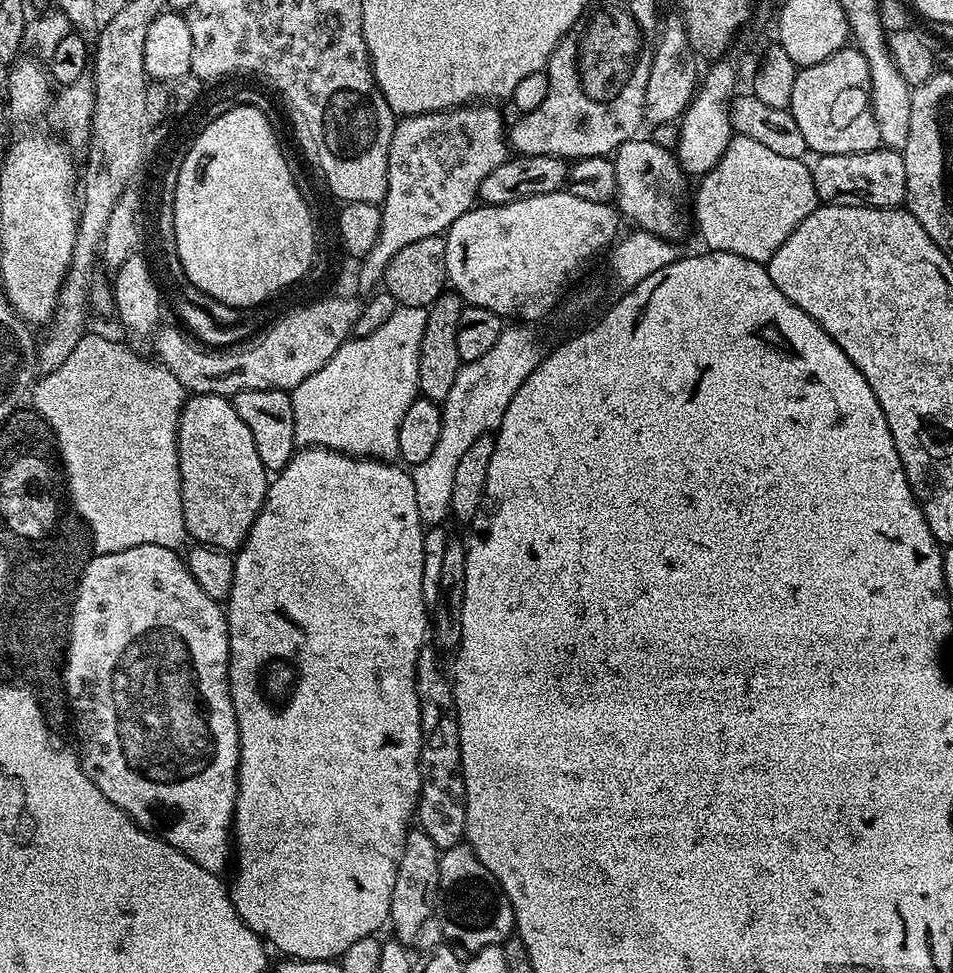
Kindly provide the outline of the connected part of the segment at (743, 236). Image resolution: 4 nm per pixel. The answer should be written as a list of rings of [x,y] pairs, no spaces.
[[[733,135],[722,158],[697,183],[694,212],[704,246],[709,251],[738,254],[748,261],[766,264],[794,229],[819,207],[811,167],[804,163],[803,159],[785,158],[767,149],[754,138]]]

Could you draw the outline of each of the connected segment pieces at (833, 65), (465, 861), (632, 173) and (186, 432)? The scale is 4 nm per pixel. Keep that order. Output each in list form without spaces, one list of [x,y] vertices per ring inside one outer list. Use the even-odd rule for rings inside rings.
[[[854,46],[840,48],[830,58],[797,71],[790,111],[813,153],[858,154],[881,147],[872,113],[871,89],[870,66],[866,66],[866,58]]]
[[[467,842],[455,844],[441,851],[438,862],[438,894],[436,895],[434,916],[442,926],[445,941],[451,942],[457,949],[465,948],[465,953],[468,954],[482,950],[486,946],[503,945],[504,941],[513,935],[516,927],[510,898],[504,893],[502,886],[494,878],[494,874],[490,874],[490,870],[486,870],[486,866],[482,866],[478,854],[474,854],[474,850]]]
[[[633,138],[614,153],[618,174],[618,190],[614,201],[625,221],[633,220],[642,232],[652,232],[666,240],[679,241],[684,232],[684,180],[686,173],[669,149],[658,146],[650,138]]]
[[[192,394],[185,399],[180,421],[176,424],[176,453],[180,459],[180,497],[185,533],[195,543],[220,548],[229,554],[243,548],[244,539],[250,534],[264,505],[270,474],[262,466],[262,458],[258,458],[258,450],[254,447],[254,437],[246,422],[238,418],[238,410],[234,410],[229,397]]]

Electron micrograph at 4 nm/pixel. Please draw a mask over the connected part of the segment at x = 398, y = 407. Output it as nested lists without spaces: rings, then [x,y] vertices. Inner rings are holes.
[[[398,306],[394,310],[390,322],[386,322],[386,326],[374,330],[374,334],[356,336],[345,340],[344,344],[330,358],[330,362],[326,362],[326,366],[322,366],[322,370],[314,370],[314,374],[310,374],[310,378],[306,378],[306,382],[302,385],[305,412],[302,412],[302,415],[297,414],[294,418],[294,438],[297,445],[304,448],[329,448],[335,452],[342,452],[346,456],[357,458],[371,458],[385,462],[395,461],[400,454],[398,450],[398,426],[402,426],[402,414],[406,414],[406,410],[410,410],[410,406],[418,399],[418,354],[422,346],[422,334],[426,330],[427,317],[428,310],[426,308],[401,308]]]

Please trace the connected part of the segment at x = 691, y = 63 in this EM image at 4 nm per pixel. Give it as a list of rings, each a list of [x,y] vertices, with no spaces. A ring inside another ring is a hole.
[[[679,15],[663,17],[662,27],[658,32],[658,43],[656,45],[656,53],[652,59],[650,66],[650,78],[646,82],[646,94],[644,95],[644,119],[649,125],[671,124],[679,121],[683,116],[688,103],[692,101],[698,87],[698,72],[696,76],[696,63],[698,57],[692,51],[692,47],[688,44],[688,35],[684,32],[684,21]]]

